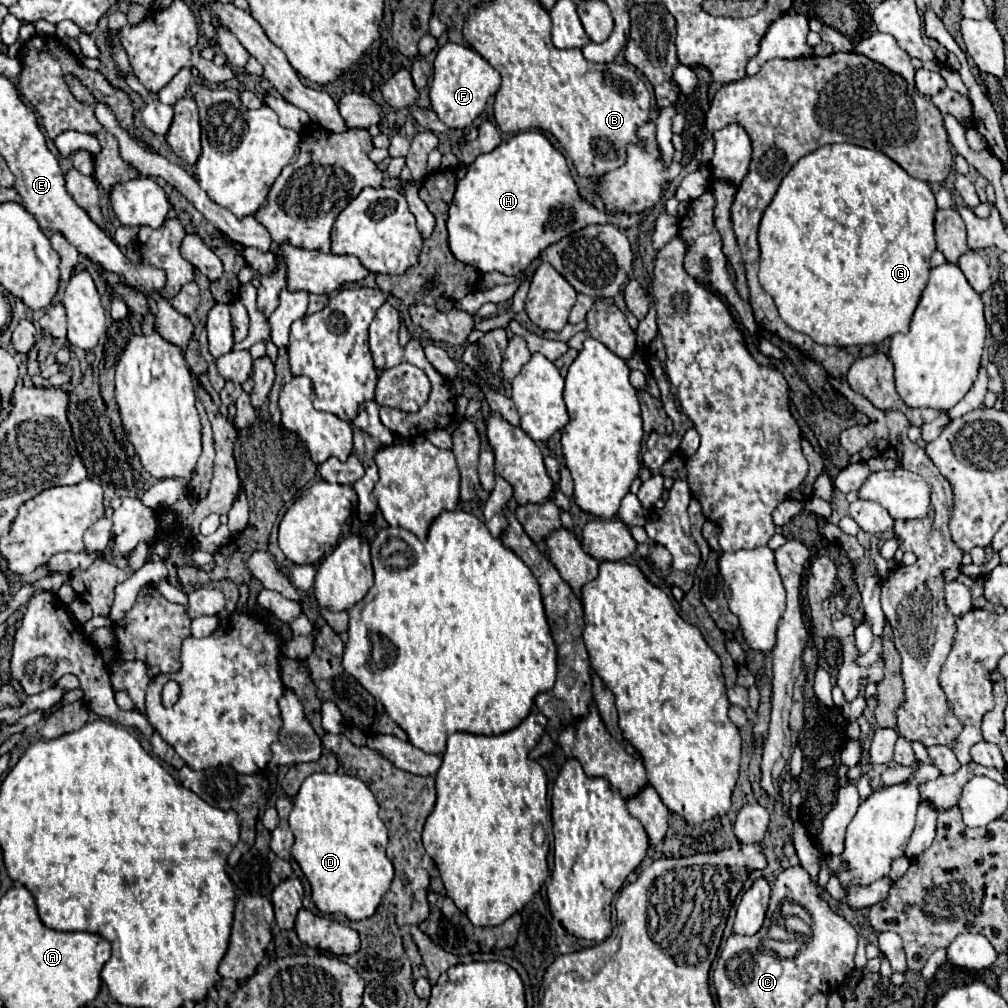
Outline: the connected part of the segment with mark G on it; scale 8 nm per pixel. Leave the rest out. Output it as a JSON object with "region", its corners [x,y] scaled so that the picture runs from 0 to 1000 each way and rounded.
{"region":[[[824,143],[811,147],[809,151],[803,151],[797,155],[777,177],[773,183],[771,192],[767,194],[765,202],[757,210],[755,222],[753,222],[753,244],[755,244],[755,268],[753,268],[753,280],[757,288],[769,298],[769,304],[775,312],[775,315],[791,329],[801,331],[811,341],[816,343],[856,343],[856,341],[874,341],[878,335],[884,335],[888,331],[896,331],[902,325],[904,313],[908,310],[908,304],[912,300],[914,288],[920,282],[920,274],[924,268],[922,256],[928,250],[928,192],[924,185],[916,179],[904,177],[890,161],[886,161],[882,155],[878,155],[872,149],[860,149],[856,145],[848,143]]]}

